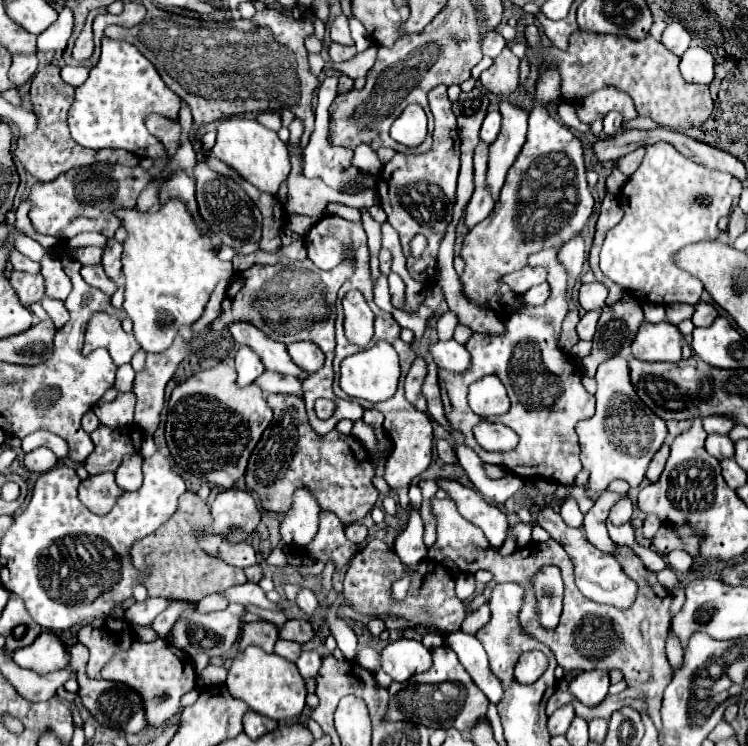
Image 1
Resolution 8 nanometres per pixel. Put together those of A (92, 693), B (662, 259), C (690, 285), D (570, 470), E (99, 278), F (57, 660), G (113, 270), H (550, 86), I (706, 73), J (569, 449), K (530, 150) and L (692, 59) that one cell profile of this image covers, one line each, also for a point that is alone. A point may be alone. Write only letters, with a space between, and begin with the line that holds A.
A
B C
D J
E
F
G
H K
I L

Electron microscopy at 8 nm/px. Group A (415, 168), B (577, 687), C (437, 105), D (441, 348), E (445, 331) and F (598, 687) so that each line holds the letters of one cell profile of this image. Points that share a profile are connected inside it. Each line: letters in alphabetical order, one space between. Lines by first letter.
A C
B F
D
E

